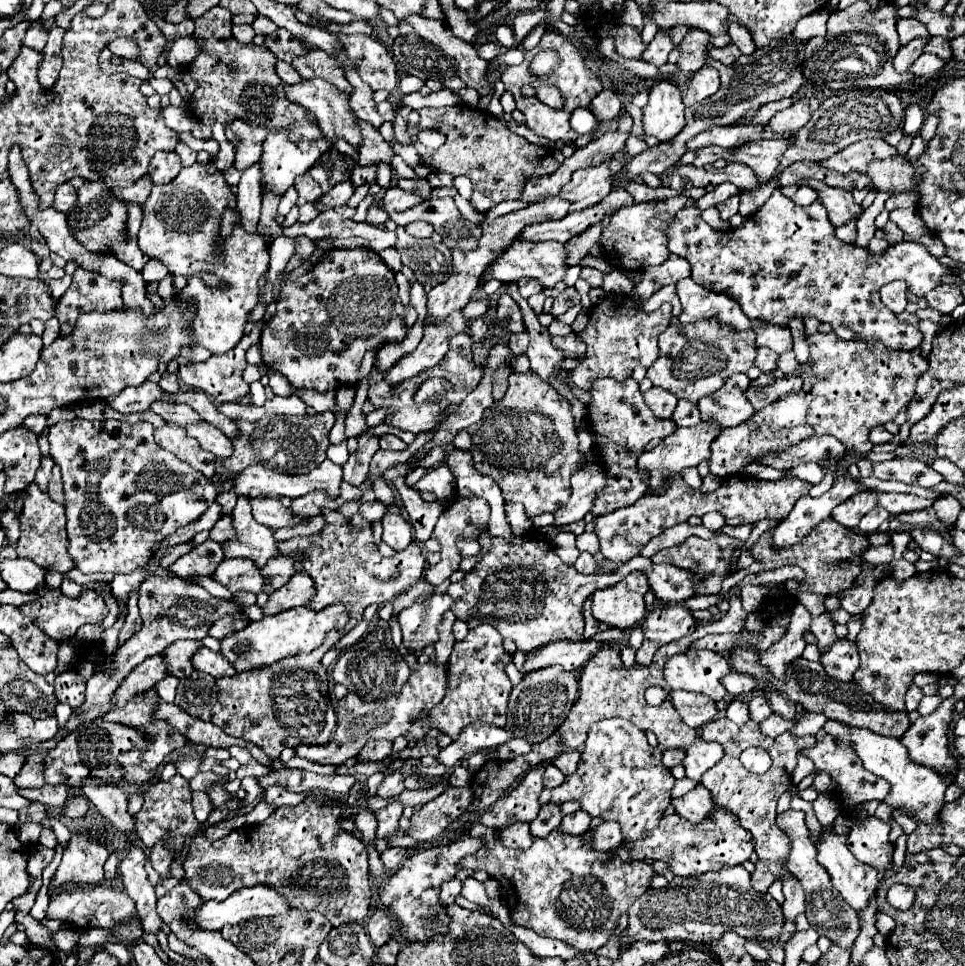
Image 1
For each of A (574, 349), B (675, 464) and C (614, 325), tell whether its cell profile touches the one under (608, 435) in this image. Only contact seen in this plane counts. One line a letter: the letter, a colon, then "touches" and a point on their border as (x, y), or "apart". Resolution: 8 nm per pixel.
A: apart
B: touches (645, 469)
C: touches (610, 378)

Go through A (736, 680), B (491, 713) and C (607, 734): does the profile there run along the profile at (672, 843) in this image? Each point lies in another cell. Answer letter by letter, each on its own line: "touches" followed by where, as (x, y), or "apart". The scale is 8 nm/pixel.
A: apart
B: apart
C: touches (645, 832)

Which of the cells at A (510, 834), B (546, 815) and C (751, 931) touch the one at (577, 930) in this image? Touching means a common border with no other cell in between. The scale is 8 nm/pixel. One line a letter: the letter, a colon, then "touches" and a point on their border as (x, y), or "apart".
A: touches (514, 847)
B: touches (547, 834)
C: touches (641, 895)

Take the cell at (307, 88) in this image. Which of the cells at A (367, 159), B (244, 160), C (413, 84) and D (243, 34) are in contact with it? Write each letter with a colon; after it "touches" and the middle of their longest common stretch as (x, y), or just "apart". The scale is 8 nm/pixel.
A: touches (361, 135)
B: apart
C: apart
D: apart

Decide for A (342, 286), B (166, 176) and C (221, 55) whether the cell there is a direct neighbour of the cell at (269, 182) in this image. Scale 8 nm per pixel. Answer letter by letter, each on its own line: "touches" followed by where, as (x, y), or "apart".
A: apart
B: apart
C: touches (294, 141)

